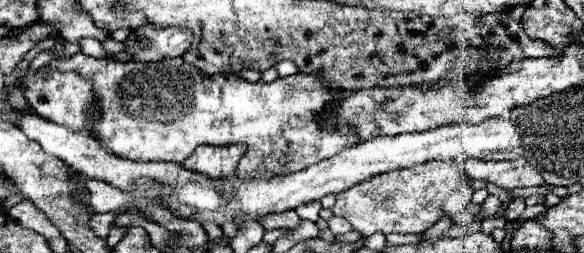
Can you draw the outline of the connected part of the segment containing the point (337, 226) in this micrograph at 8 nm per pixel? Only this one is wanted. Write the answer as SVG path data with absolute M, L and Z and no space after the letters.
M331 217L329 219L329 229L331 229L331 233L333 235L345 235L345 233L349 233L351 231L351 225L343 219L343 217Z

